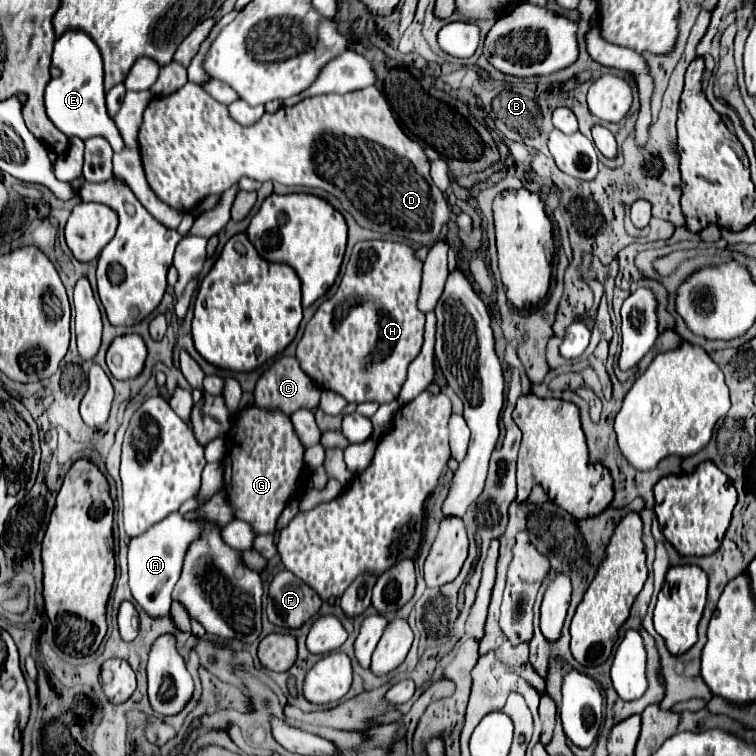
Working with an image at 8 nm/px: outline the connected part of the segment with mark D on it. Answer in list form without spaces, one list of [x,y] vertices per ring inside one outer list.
[[[187,83],[179,91],[153,97],[139,127],[139,151],[147,183],[153,193],[177,211],[193,211],[207,195],[221,195],[243,175],[257,181],[277,181],[283,185],[319,187],[333,193],[355,221],[371,231],[399,235],[417,245],[433,247],[449,221],[449,203],[429,175],[429,159],[419,139],[407,135],[397,123],[391,105],[377,87],[367,87],[347,95],[309,97],[277,113],[265,113],[261,121],[243,127],[235,123],[227,105],[217,103],[201,85]]]

